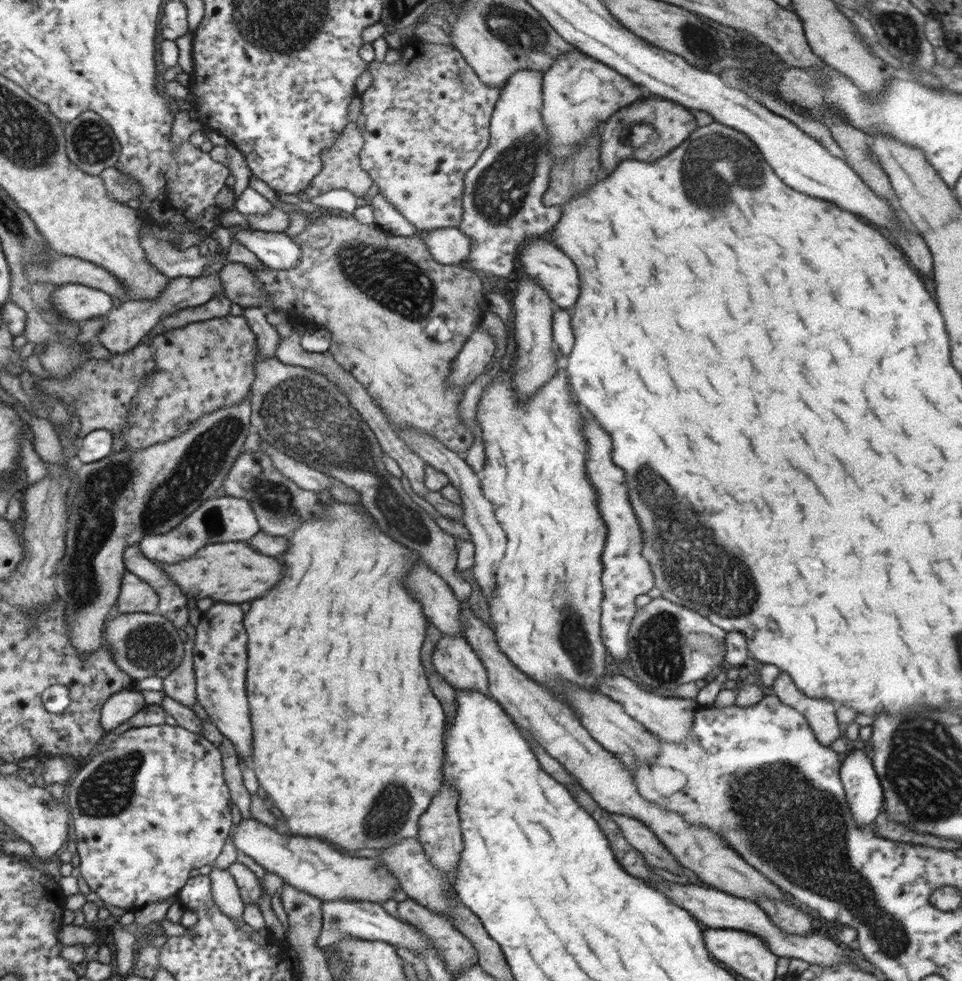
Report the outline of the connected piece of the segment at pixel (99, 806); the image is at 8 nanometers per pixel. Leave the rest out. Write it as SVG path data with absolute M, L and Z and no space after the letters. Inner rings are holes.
M162 724L131 728L124 732L110 744L104 753L82 763L66 787L66 796L68 796L67 804L71 806L69 811L72 812L73 834L76 838L74 842L80 857L80 863L77 867L81 872L83 888L86 891L96 892L106 904L124 908L126 911L138 910L156 902L165 904L171 896L177 896L193 873L203 866L213 866L222 854L223 847L226 846L226 842L234 830L230 815L233 804L223 775L222 754L206 737L180 726Z

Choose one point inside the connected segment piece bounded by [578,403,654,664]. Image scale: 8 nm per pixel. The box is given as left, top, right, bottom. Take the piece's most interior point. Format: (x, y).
(626, 575)

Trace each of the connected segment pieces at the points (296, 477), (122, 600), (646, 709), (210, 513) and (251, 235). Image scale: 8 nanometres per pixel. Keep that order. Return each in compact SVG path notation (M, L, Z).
M262 438L260 451L271 458L275 470L281 472L292 482L295 482L300 488L314 492L322 492L322 490L326 489L329 491L330 481L326 474L274 448L268 441L264 441Z
M126 569L121 582L118 612L154 613L159 608L159 594L147 582Z
M604 675L599 678L599 692L608 695L614 702L621 704L624 712L634 721L642 722L642 725L668 743L682 744L684 739L690 736L692 724L694 724L694 713L700 704L694 698L663 697L654 692L646 692L634 681L624 675Z
M225 495L208 499L170 532L150 533L144 535L136 543L141 553L150 560L172 564L192 556L199 548L207 544L249 541L254 534L261 531L258 516L252 507L249 500L240 497Z
M252 228L230 231L232 239L236 234L240 245L254 253L265 267L290 270L298 264L302 251L286 232L264 232Z

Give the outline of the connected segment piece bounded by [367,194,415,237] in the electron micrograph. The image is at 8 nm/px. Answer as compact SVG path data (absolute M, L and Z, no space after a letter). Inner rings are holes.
M375 195L374 198L367 199L374 208L376 223L383 231L395 236L410 237L414 235L415 226L404 218L393 204L390 204L385 196Z

